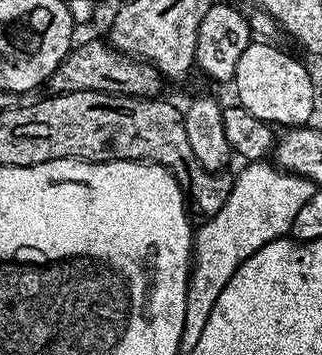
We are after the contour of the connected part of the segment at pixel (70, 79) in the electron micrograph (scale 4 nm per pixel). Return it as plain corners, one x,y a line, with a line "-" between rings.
91,39
70,50
59,68
51,75
49,87
52,92
64,95
70,91
110,91
121,95
134,95
137,99
146,99
160,94
159,70
152,63
142,59
132,59
124,55
110,42
102,43
99,39

